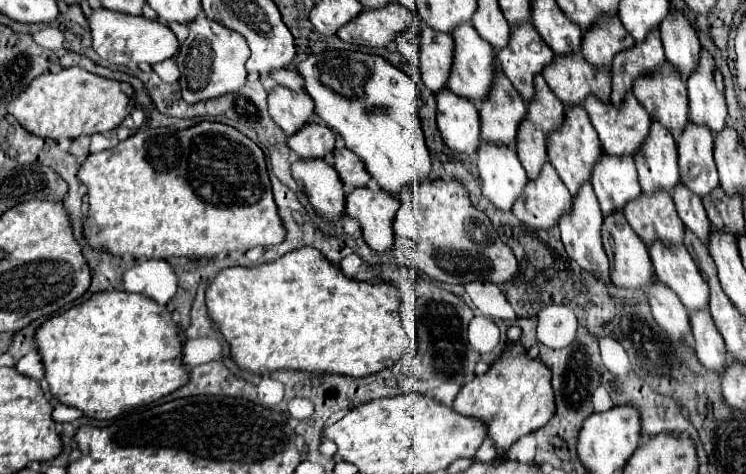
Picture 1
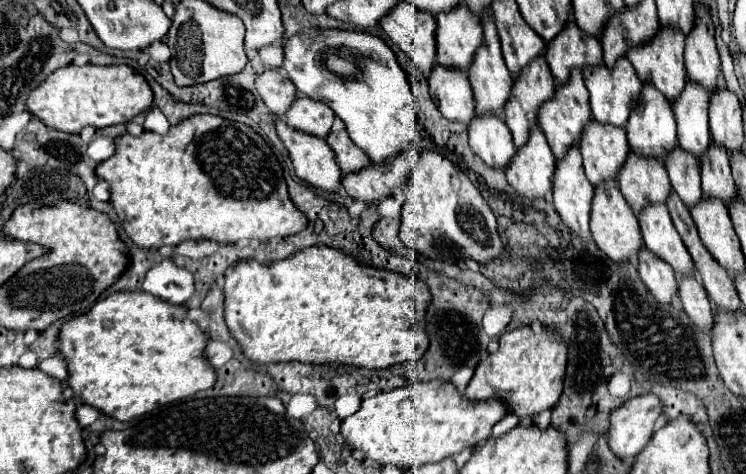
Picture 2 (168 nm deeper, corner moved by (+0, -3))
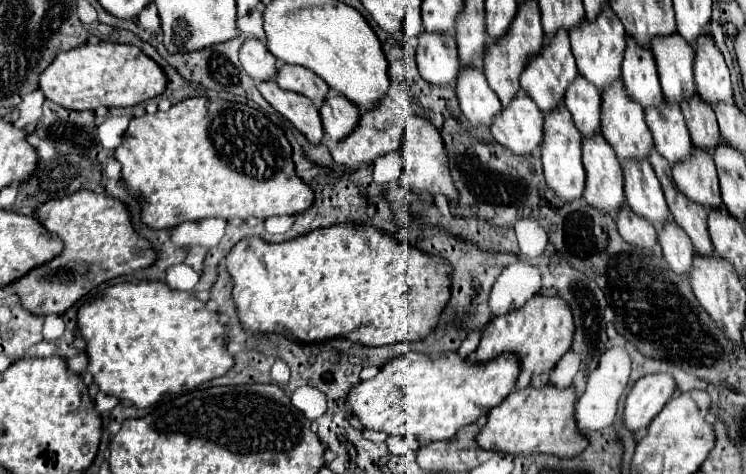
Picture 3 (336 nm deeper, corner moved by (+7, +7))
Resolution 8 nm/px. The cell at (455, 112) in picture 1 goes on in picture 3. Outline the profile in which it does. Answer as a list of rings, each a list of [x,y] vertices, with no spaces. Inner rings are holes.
[[[429,34],[417,36],[417,68],[423,80],[431,84],[455,84],[459,74],[457,44],[451,34]]]

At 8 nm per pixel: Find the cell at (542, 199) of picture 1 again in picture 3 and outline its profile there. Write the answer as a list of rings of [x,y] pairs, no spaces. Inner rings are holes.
[[[519,88],[513,100],[493,118],[491,134],[515,154],[539,154],[543,114],[523,88]]]

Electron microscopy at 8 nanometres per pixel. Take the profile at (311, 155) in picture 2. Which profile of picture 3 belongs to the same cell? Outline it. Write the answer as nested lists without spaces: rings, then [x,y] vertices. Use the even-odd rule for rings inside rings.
[[[257,80],[255,84],[257,84],[257,90],[263,94],[263,98],[281,116],[291,120],[293,126],[309,138],[309,142],[313,144],[321,142],[323,126],[321,126],[319,110],[309,98],[305,98],[303,94],[291,92],[291,90],[283,90],[281,86],[277,86],[275,80]]]

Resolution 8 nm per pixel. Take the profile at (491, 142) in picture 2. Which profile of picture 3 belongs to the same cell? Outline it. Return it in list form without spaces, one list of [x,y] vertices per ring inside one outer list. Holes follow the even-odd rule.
[[[461,66],[455,90],[461,110],[471,124],[491,124],[493,116],[501,110],[501,102],[489,88],[481,68]]]

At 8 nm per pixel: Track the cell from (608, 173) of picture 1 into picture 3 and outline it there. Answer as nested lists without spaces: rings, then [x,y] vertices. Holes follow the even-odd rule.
[[[577,74],[575,82],[569,84],[569,90],[565,90],[563,102],[573,114],[573,120],[583,136],[595,134],[599,130],[601,92],[591,82],[587,82],[587,78]]]

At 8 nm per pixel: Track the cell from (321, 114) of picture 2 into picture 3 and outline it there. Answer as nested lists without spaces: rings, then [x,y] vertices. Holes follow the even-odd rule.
[[[283,64],[279,68],[275,80],[281,88],[295,90],[295,92],[301,92],[303,96],[311,98],[317,108],[321,106],[321,102],[325,100],[325,96],[329,92],[327,82],[323,82],[315,72],[307,70],[305,66],[297,66],[297,64]]]

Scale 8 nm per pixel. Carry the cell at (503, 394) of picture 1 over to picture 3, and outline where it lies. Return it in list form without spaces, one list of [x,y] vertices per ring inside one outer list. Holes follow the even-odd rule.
[[[535,294],[521,308],[493,318],[481,338],[479,348],[475,350],[475,362],[487,362],[501,352],[515,352],[521,358],[521,368],[531,370],[531,374],[539,374],[539,378],[547,378],[561,356],[571,348],[575,334],[573,314],[569,304],[559,296],[541,296]]]

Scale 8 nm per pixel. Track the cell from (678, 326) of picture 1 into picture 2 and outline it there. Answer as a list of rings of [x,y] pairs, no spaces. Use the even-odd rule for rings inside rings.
[[[646,248],[640,250],[638,258],[638,272],[648,292],[658,304],[672,306],[678,294],[678,280],[676,274],[672,274],[672,268],[668,268],[668,264],[664,264],[662,260],[656,260],[656,256],[652,256],[652,252],[648,252]]]

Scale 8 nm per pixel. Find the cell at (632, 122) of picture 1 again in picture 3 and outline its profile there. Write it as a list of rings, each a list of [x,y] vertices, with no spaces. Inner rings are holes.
[[[603,6],[601,14],[597,14],[593,22],[585,18],[583,26],[569,30],[569,38],[571,38],[571,50],[577,60],[579,72],[589,82],[593,82],[599,90],[605,90],[621,76],[621,58],[625,50],[625,28],[621,20],[617,18],[617,14],[611,10],[611,6]]]

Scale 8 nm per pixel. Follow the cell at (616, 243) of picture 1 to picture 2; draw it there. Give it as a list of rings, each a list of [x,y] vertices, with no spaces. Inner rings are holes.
[[[608,184],[608,188],[596,188],[596,196],[592,200],[592,220],[590,220],[590,230],[594,236],[596,246],[612,260],[618,264],[632,262],[636,264],[638,252],[644,246],[642,244],[642,234],[638,226],[638,218],[634,216],[632,208],[626,206],[624,196],[620,196],[618,184]]]

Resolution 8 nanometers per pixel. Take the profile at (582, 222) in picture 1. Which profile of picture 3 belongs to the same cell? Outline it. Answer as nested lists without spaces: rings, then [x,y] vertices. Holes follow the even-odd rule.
[[[561,104],[547,114],[543,114],[543,140],[541,140],[541,158],[543,158],[543,170],[545,180],[549,188],[553,188],[563,200],[575,200],[581,198],[585,188],[585,170],[581,162],[581,134],[573,122],[573,116],[567,112],[567,108]]]

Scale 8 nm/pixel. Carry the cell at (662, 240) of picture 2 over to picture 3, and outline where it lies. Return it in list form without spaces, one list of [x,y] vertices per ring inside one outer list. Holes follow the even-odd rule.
[[[631,158],[623,160],[621,166],[625,178],[625,198],[631,210],[659,228],[671,218],[671,214],[651,164],[645,158]]]

